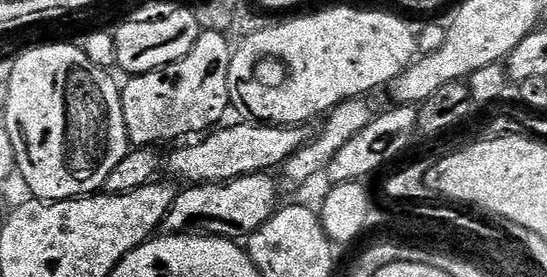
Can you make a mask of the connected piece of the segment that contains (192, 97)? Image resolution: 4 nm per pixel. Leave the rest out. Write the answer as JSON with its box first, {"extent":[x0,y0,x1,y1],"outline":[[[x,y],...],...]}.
{"extent":[120,30,233,150],"outline":[[[204,30],[190,54],[178,58],[178,62],[125,79],[120,101],[129,145],[144,150],[163,140],[180,142],[183,136],[195,137],[215,129],[221,123],[219,120],[230,112],[232,99],[228,83],[233,51],[229,37],[223,32]]]}

